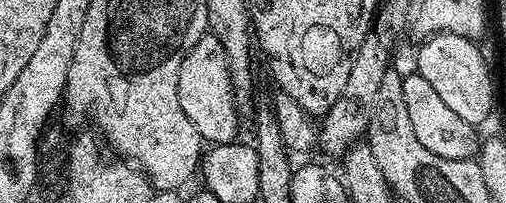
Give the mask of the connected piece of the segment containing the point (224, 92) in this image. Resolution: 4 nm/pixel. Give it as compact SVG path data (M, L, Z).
M205 32L185 53L183 67L179 67L179 107L183 107L183 115L195 123L195 131L199 131L202 142L210 146L227 145L238 140L237 116L239 110L233 97L231 75L227 67L227 51L215 34Z

